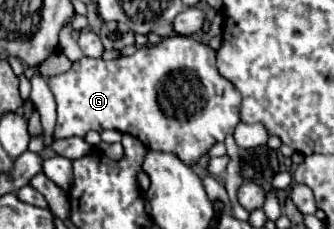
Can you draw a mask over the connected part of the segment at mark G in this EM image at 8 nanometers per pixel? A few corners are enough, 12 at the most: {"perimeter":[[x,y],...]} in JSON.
{"perimeter":[[186,35],[50,77],[54,139],[116,129],[196,165],[240,123]]}

